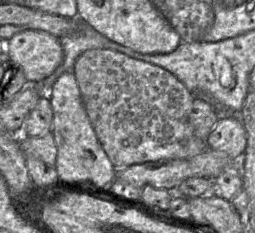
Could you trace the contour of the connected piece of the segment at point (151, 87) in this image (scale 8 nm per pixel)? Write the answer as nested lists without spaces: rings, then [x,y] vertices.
[[[110,49],[83,52],[73,70],[88,118],[115,169],[149,161],[190,158],[208,148],[206,140],[194,134],[189,120],[194,94],[168,70]]]

